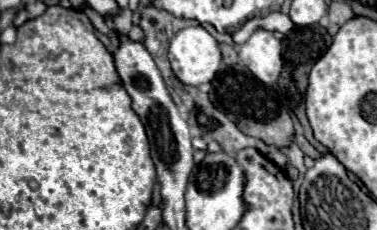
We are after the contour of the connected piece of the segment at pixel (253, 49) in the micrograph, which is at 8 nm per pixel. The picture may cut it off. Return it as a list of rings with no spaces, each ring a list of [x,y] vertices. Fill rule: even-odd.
[[[257,29],[237,51],[239,63],[245,65],[261,83],[273,85],[279,79],[283,69],[283,57],[281,43],[273,35],[273,31]]]

